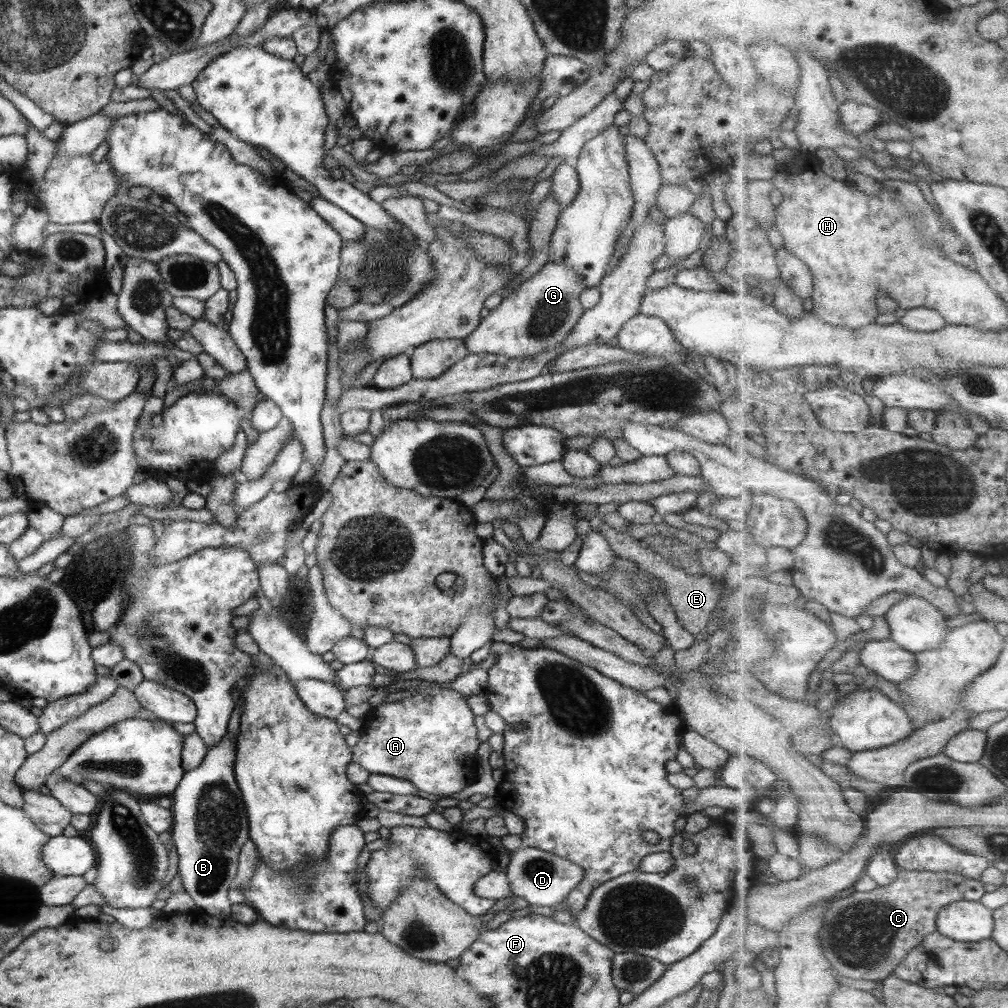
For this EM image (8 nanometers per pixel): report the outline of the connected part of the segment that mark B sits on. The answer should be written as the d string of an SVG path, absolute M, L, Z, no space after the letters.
M224 736L217 744L209 746L198 768L183 774L176 790L170 795L173 823L170 834L178 853L178 874L185 891L192 897L197 909L213 919L230 919L232 902L228 899L230 888L237 888L234 877L238 871L240 849L249 838L247 812L240 787L234 774L236 739Z

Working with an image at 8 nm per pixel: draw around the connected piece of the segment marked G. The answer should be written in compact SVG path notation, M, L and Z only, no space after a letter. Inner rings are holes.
M556 262L544 264L535 276L521 282L481 319L476 330L463 340L467 350L507 357L531 357L549 351L568 336L585 311L579 298L586 288L583 278L571 266Z

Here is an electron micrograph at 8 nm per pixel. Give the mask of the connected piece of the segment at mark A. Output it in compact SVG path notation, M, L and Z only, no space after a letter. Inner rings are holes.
M436 682L433 686L422 688L412 687L410 691L418 693L392 703L384 703L376 710L370 709L367 712L366 728L359 731L360 741L352 747L352 760L371 774L403 778L410 780L418 790L428 794L437 794L442 798L452 797L455 792L464 790L476 779L477 750L481 742L474 725L475 714L464 699L467 696L451 688L445 688L441 683Z

